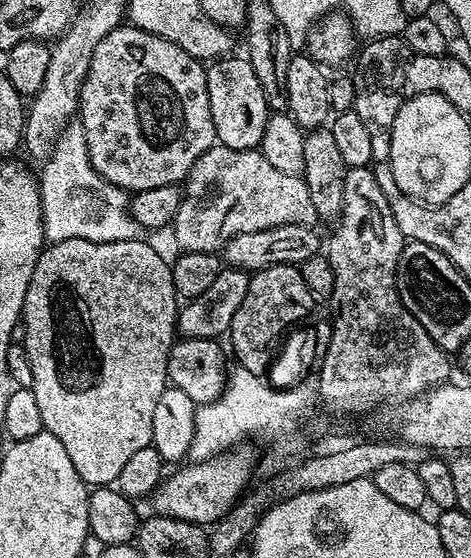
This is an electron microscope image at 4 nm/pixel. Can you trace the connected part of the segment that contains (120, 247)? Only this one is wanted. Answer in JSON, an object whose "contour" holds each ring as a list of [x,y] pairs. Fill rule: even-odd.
{"contour":[[[144,238],[128,239],[127,241],[111,241],[110,243],[92,243],[91,241],[83,241],[82,239],[72,239],[71,241],[59,241],[58,243],[49,243],[42,250],[39,261],[35,265],[35,273],[31,273],[31,285],[27,285],[27,297],[23,301],[23,309],[21,317],[23,320],[23,331],[25,327],[25,336],[23,342],[27,349],[27,357],[31,361],[31,373],[33,374],[33,392],[35,393],[35,402],[39,405],[39,414],[43,416],[43,425],[45,430],[50,431],[55,437],[59,437],[59,441],[63,441],[63,449],[67,449],[67,457],[71,457],[71,465],[75,465],[75,473],[79,473],[79,477],[90,488],[103,487],[106,485],[116,484],[119,473],[123,469],[123,465],[138,449],[150,446],[153,442],[153,434],[151,433],[151,421],[155,418],[155,405],[159,405],[159,397],[163,393],[163,389],[169,383],[169,374],[167,373],[167,361],[169,360],[169,350],[172,349],[175,342],[175,332],[177,331],[177,312],[179,310],[179,296],[175,285],[173,284],[173,269],[170,260],[164,259],[155,248],[149,243],[144,243]]]}

